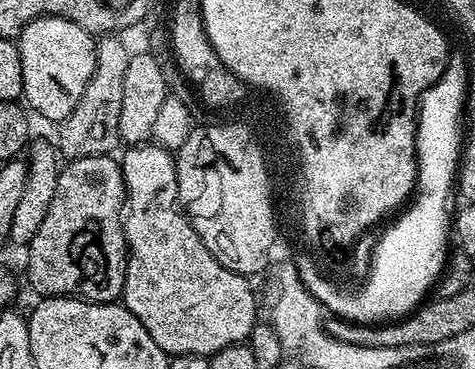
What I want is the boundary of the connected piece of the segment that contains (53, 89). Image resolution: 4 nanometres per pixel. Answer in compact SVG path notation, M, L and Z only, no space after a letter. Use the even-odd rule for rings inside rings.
M40 16L30 22L19 37L23 58L23 100L45 120L60 122L75 110L95 70L97 40L94 33L75 26L67 18Z

